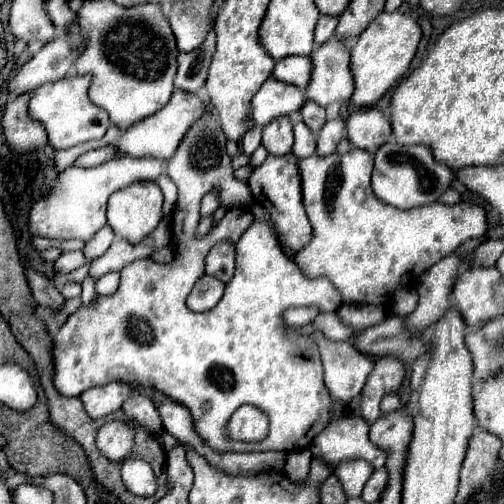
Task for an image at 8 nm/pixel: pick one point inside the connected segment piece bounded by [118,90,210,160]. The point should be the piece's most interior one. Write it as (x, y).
(158, 136)

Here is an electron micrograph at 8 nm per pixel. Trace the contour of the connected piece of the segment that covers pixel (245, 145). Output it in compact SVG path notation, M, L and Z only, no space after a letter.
M260 126L258 128L252 128L250 132L246 132L244 138L242 138L240 152L246 154L246 156L252 156L252 152L260 146L260 138L262 138L262 128Z

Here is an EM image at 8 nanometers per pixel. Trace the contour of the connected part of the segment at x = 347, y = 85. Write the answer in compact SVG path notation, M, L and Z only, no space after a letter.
M336 36L326 44L318 46L312 54L312 74L304 88L306 98L328 106L330 102L344 102L352 96L352 74L350 74L350 48L344 46Z

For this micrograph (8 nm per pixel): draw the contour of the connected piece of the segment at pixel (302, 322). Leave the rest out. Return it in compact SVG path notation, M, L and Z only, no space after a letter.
M292 308L292 310L286 310L284 312L284 322L288 326L294 326L294 328L300 328L300 326L306 326L310 320L314 320L318 312L314 308Z

